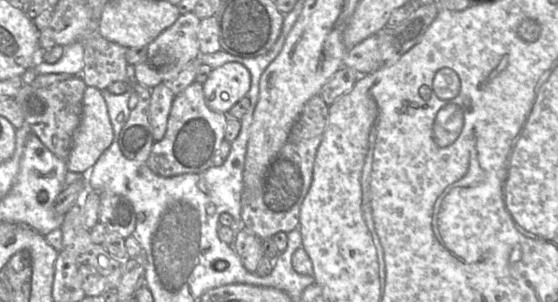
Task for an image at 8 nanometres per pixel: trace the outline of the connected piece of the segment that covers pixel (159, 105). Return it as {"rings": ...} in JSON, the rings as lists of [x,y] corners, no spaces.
{"rings":[[[164,82],[151,89],[149,121],[154,141],[161,140],[167,129],[167,121],[175,95]]]}

